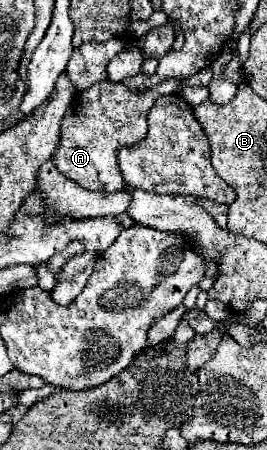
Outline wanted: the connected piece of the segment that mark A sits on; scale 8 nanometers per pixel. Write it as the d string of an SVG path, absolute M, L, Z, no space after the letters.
M107 80L93 84L93 88L85 90L79 96L79 102L75 102L75 110L72 110L71 104L63 116L61 142L55 154L57 170L69 180L93 192L101 190L111 194L115 190L123 190L125 182L117 166L117 150L145 138L147 114L151 106L157 102L157 98L175 94L177 88L179 80L163 80L161 84L145 92L131 92L127 86Z

